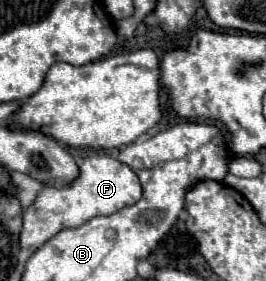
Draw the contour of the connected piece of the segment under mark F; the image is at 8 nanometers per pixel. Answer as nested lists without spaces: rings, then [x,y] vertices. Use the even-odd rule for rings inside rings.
[[[91,154],[83,158],[79,166],[79,176],[73,180],[73,184],[63,188],[47,184],[41,188],[35,202],[23,214],[23,230],[19,236],[21,248],[37,250],[51,236],[63,230],[65,224],[71,224],[71,228],[79,228],[81,224],[95,216],[109,216],[125,206],[135,204],[139,196],[141,196],[139,178],[135,176],[135,172],[131,172],[131,168],[127,168],[127,164],[115,160],[109,154]]]

